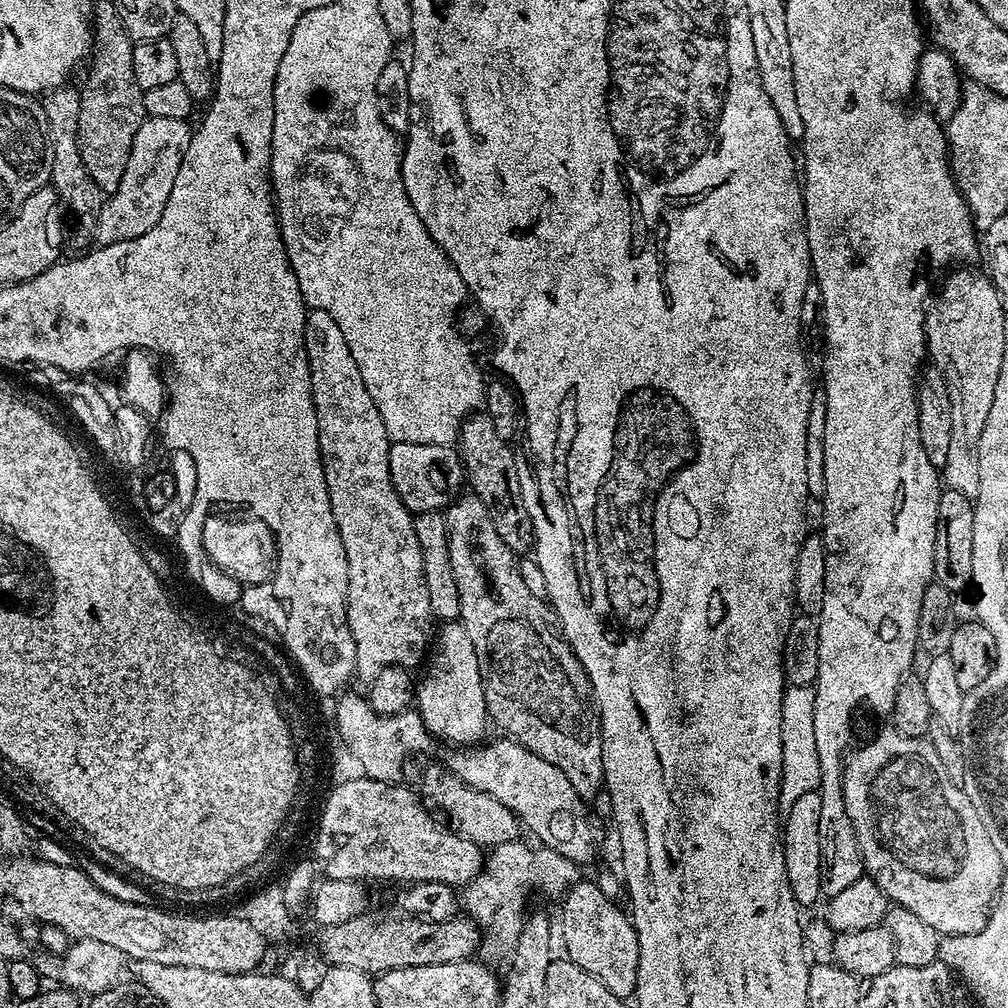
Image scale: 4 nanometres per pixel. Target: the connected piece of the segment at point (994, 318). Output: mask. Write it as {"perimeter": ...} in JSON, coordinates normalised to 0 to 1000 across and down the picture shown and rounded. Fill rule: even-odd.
{"perimeter":[[[964,264],[944,268],[949,270],[941,269],[940,279],[920,303],[917,335],[920,352],[935,371],[942,391],[942,443],[938,449],[938,462],[935,465],[935,480],[937,484],[950,486],[950,490],[967,494],[970,490],[970,435],[974,435],[982,403],[986,403],[986,387],[990,384],[994,351],[998,348],[997,299],[975,269],[967,270],[960,265]]]}

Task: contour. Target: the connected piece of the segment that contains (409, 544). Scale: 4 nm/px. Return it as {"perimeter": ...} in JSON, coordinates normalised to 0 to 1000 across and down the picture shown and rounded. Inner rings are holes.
{"perimeter":[[[309,307],[302,315],[302,346],[304,359],[308,363],[308,387],[312,395],[312,407],[315,411],[315,442],[319,454],[319,466],[323,470],[323,486],[327,506],[331,510],[331,518],[335,522],[335,530],[339,536],[339,546],[344,558],[344,619],[352,639],[352,660],[366,667],[374,667],[385,662],[411,663],[420,656],[431,629],[431,612],[427,605],[427,595],[423,584],[422,567],[419,565],[419,548],[415,542],[415,534],[411,534],[411,512],[404,502],[395,494],[389,481],[385,462],[385,428],[383,419],[379,419],[379,411],[375,411],[375,403],[371,403],[371,395],[363,388],[363,379],[359,379],[359,371],[355,368],[355,359],[351,359],[351,351],[347,351],[347,343],[343,343],[343,335],[335,319],[323,308]]]}

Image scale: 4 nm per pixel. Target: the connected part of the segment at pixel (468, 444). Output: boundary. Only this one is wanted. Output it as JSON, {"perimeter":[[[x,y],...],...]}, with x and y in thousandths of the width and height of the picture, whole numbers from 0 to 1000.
{"perimeter":[[[479,408],[469,409],[458,419],[454,447],[456,457],[460,459],[460,470],[466,481],[467,491],[475,494],[478,502],[482,502],[486,518],[490,518],[490,526],[494,526],[498,538],[502,538],[508,548],[524,550],[530,544],[530,516],[529,513],[524,513],[523,506],[512,500],[511,494],[508,493],[508,488],[516,484],[516,464],[512,461],[508,442],[505,438],[494,435],[490,419],[486,419],[486,415]]]}

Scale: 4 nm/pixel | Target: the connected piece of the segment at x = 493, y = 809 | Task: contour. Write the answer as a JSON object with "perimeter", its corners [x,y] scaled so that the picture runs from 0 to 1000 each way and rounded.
{"perimeter":[[[439,761],[437,762],[425,762],[422,764],[422,791],[420,790],[420,793],[430,803],[438,802],[448,813],[446,817],[451,824],[477,839],[487,839],[517,832],[518,818],[516,814],[512,813],[512,809],[507,804],[502,800],[498,800],[498,796],[494,796],[494,792],[465,782],[464,779],[448,769],[447,766],[441,764]]]}

